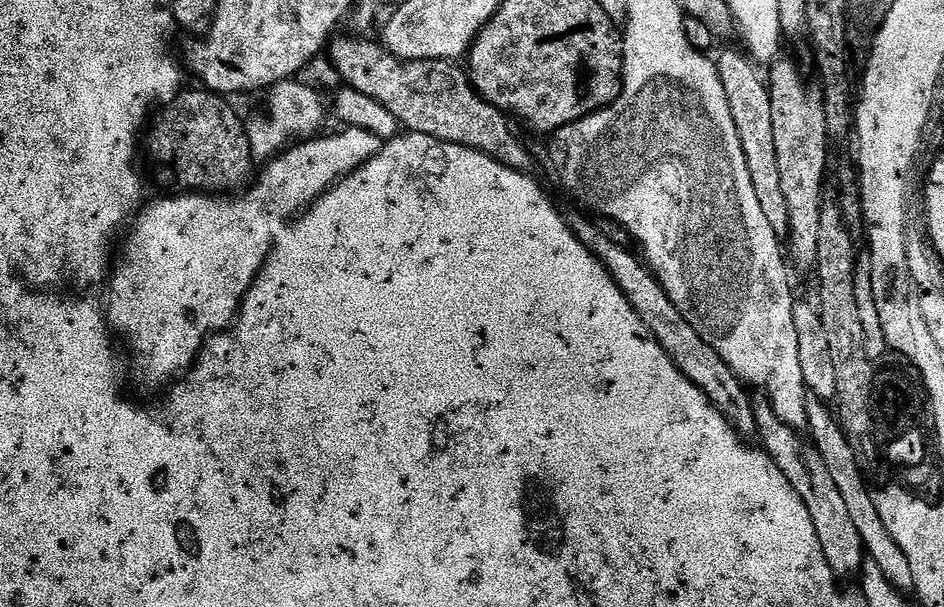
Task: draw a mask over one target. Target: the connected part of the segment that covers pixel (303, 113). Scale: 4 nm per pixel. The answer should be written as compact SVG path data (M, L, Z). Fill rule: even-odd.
M297 79L283 80L273 84L267 91L268 112L266 117L256 116L245 127L253 161L266 162L284 151L286 147L313 139L321 133L324 120L328 118L328 106L316 96L315 90Z

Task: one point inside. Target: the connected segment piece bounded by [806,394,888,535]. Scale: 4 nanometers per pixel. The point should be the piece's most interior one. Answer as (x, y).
(837, 457)

